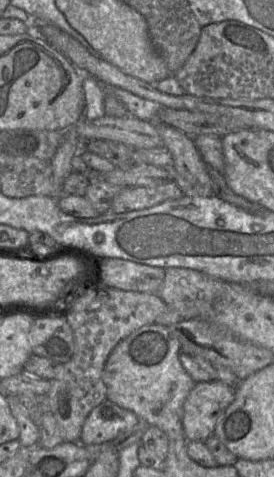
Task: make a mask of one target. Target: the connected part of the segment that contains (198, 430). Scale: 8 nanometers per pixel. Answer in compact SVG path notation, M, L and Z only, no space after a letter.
M222 381L195 383L183 406L183 429L189 441L205 442L233 402L236 386Z

